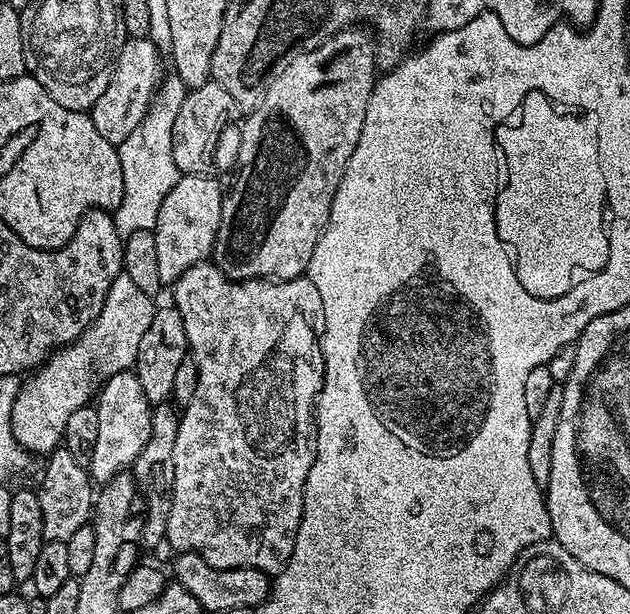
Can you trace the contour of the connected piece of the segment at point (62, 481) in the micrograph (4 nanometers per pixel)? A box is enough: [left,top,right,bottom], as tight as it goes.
[38,446,94,542]

